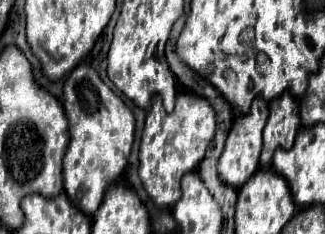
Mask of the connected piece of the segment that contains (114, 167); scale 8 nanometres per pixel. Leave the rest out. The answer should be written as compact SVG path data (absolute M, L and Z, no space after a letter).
M80 63L64 83L64 111L70 123L70 145L64 153L64 191L86 215L94 215L106 187L114 183L130 157L134 115L88 63Z

